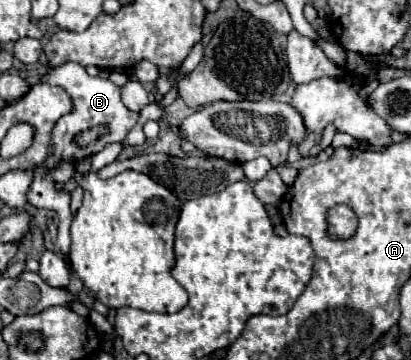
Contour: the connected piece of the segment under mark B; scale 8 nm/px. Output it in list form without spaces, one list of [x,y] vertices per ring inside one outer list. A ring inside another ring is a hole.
[[[67,63],[67,65],[61,65],[57,69],[53,69],[49,75],[43,77],[45,83],[51,83],[51,85],[59,85],[63,87],[71,99],[73,99],[73,105],[75,105],[75,113],[69,113],[67,117],[61,117],[59,119],[59,125],[55,125],[53,129],[53,145],[55,145],[55,157],[51,157],[51,161],[47,161],[47,167],[55,167],[57,163],[61,161],[79,161],[79,159],[85,159],[89,155],[95,155],[99,153],[105,145],[109,143],[117,143],[117,141],[123,141],[125,135],[135,127],[137,119],[139,119],[139,113],[131,113],[123,101],[121,101],[121,89],[117,85],[113,85],[109,79],[105,77],[91,77],[81,65],[75,65],[75,63]],[[95,125],[105,125],[107,127],[107,133],[99,139],[95,139],[93,143],[89,143],[87,147],[81,147],[75,143],[75,137],[83,131],[89,131],[91,127]]]

